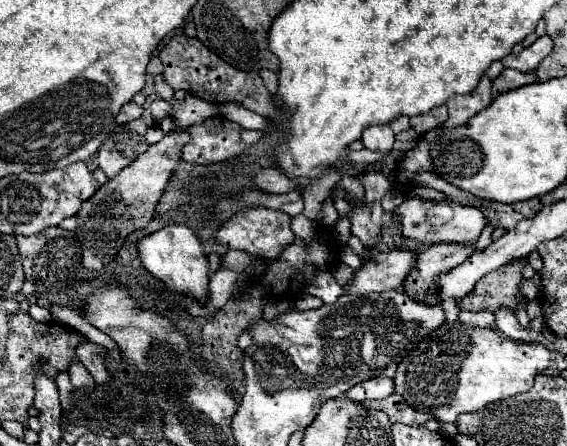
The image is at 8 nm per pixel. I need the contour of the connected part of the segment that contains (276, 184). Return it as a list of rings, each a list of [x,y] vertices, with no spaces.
[[[262,168],[262,172],[252,176],[252,182],[260,190],[272,192],[272,194],[288,194],[292,190],[300,190],[300,186],[290,178],[286,178],[278,168]]]

